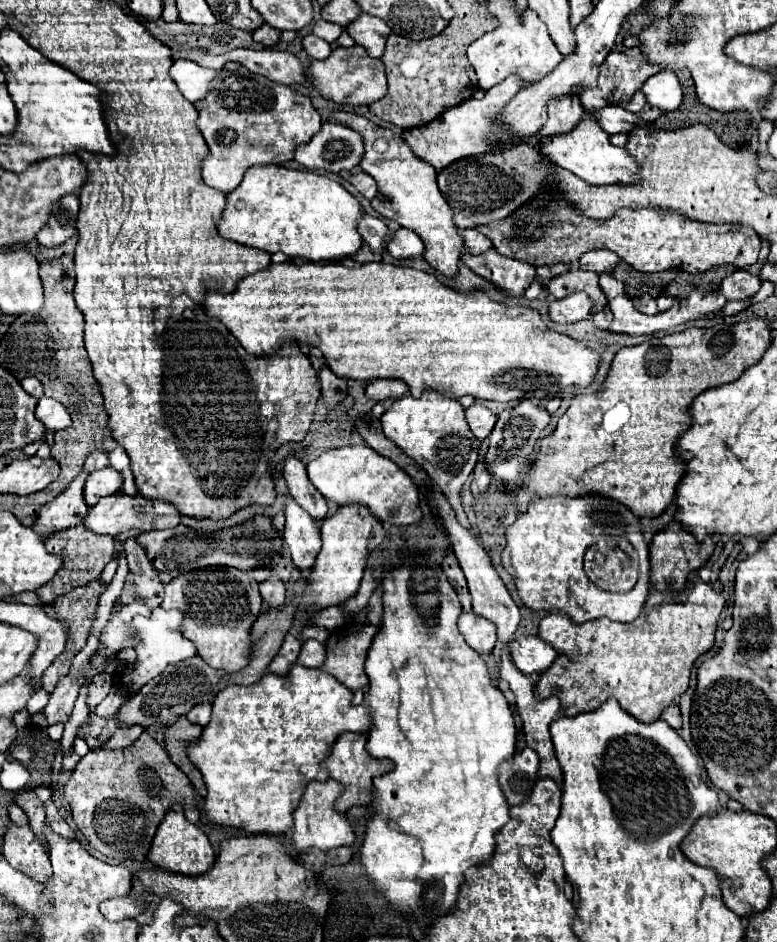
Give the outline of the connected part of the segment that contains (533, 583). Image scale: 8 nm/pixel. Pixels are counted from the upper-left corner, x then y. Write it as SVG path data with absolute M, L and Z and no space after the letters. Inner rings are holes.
M584 494L576 498L534 498L528 504L528 510L518 514L516 522L506 528L506 548L502 550L502 564L514 578L518 594L528 608L562 610L574 622L588 622L600 616L616 622L632 622L638 618L650 586L648 544L640 530L640 518L624 504L602 498L600 494ZM598 536L626 538L638 550L640 578L630 592L612 594L590 584L582 560L586 548L590 546L590 540Z

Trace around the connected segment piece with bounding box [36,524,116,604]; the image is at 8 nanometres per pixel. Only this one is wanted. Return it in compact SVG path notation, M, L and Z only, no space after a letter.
M78 524L74 528L66 528L62 532L54 532L52 536L44 538L44 544L46 544L46 550L50 550L54 554L60 554L64 558L64 562L62 562L62 568L54 574L54 578L48 584L44 584L42 588L36 590L42 604L52 604L58 596L70 592L72 588L86 586L92 580L96 580L100 576L100 572L104 570L104 566L112 560L112 554L116 550L114 548L114 538L98 536L98 534L90 532L84 524Z

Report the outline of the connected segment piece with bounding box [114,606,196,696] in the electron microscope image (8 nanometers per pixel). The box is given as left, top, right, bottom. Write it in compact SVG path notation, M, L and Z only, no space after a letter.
M154 608L154 612L150 614L150 618L142 616L142 624L138 634L138 644L134 646L136 650L136 662L134 664L126 664L122 666L114 678L116 682L128 692L128 696L136 694L144 684L148 684L154 676L162 674L166 670L166 666L174 666L182 660L188 660L196 654L196 648L190 640L186 640L184 632L182 632L182 624L184 624L184 612L180 610L164 610L164 608Z

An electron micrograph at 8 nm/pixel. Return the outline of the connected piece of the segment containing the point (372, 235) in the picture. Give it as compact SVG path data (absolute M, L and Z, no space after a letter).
M364 216L358 222L358 232L364 238L364 242L374 250L374 252L384 252L386 250L386 240L388 240L388 228L380 218Z

